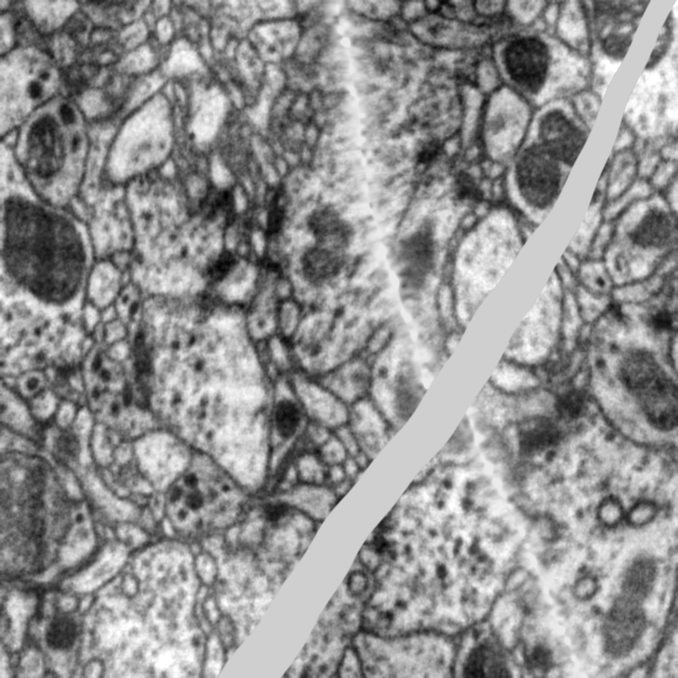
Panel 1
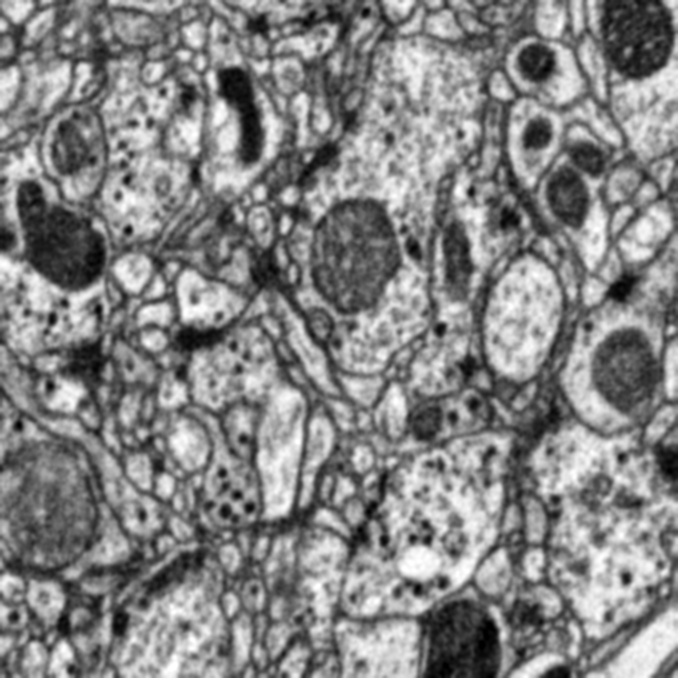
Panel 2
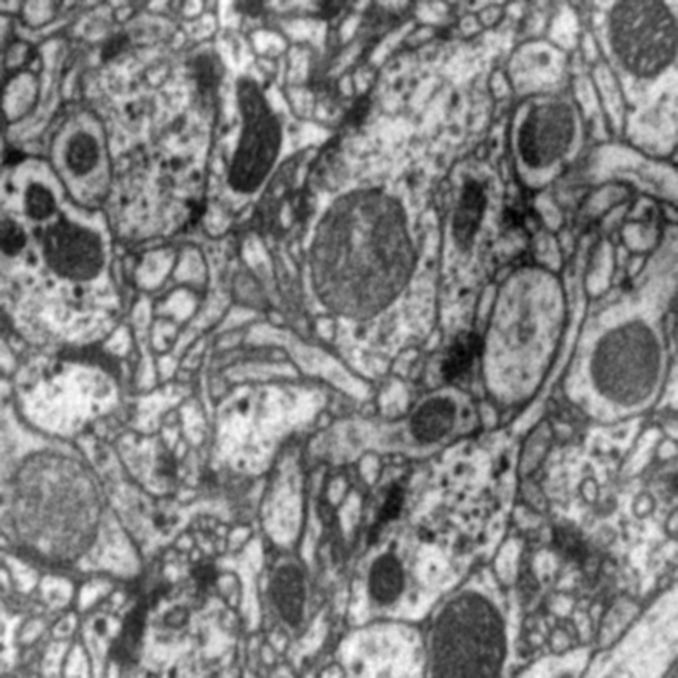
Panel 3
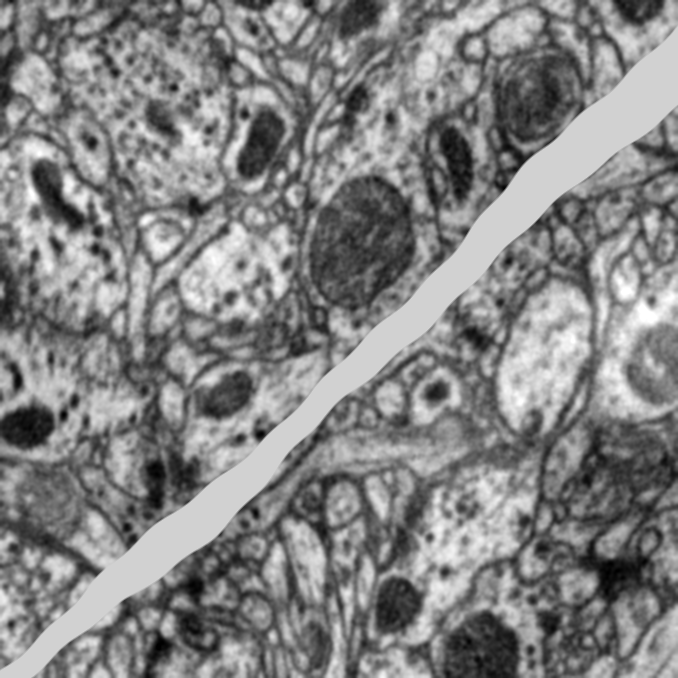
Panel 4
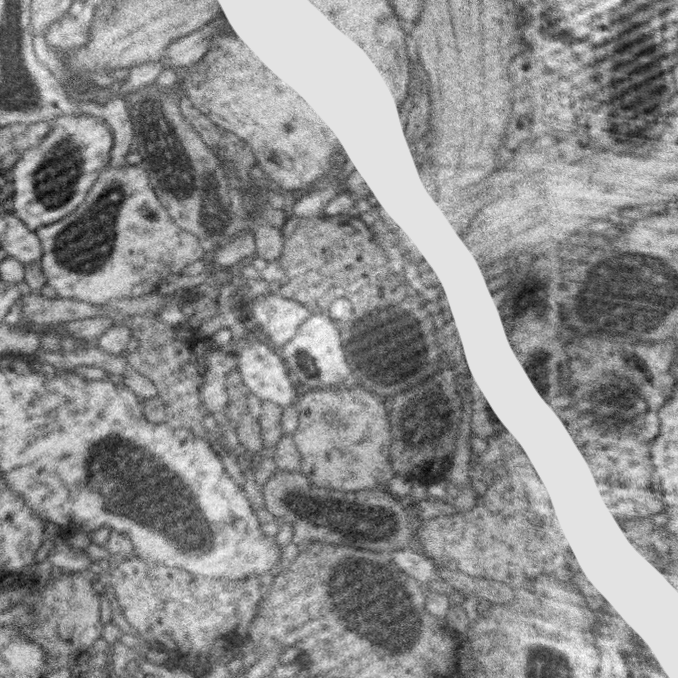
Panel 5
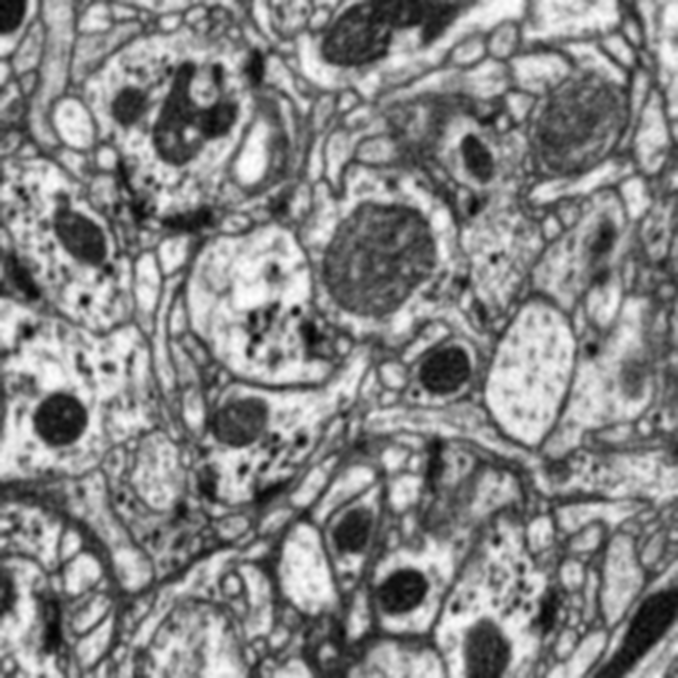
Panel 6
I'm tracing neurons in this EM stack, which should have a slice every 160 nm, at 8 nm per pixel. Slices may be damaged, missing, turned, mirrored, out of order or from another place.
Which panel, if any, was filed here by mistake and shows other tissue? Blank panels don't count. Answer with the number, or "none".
5

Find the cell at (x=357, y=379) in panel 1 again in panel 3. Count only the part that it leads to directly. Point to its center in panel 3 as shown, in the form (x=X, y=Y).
(x=318, y=363)

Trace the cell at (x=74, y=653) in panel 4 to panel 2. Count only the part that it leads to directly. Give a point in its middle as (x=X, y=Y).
(x=33, y=658)

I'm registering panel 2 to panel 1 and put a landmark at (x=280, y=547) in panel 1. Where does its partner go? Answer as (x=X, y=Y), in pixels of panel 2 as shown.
(x=300, y=551)

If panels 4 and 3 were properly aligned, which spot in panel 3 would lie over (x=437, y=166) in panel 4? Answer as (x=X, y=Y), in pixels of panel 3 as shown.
(x=451, y=186)

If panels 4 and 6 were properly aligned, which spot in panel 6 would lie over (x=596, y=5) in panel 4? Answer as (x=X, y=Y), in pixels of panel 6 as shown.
(x=641, y=46)

